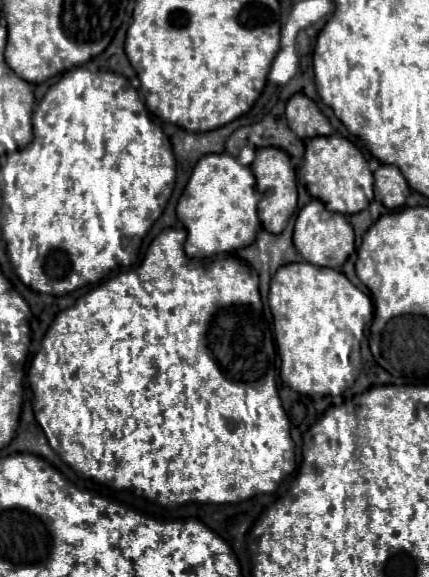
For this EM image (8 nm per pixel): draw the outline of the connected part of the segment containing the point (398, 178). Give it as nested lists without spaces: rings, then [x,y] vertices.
[[[382,164],[374,172],[374,190],[376,190],[378,200],[390,210],[402,206],[406,202],[406,196],[410,194],[410,188],[402,172],[390,164]]]

